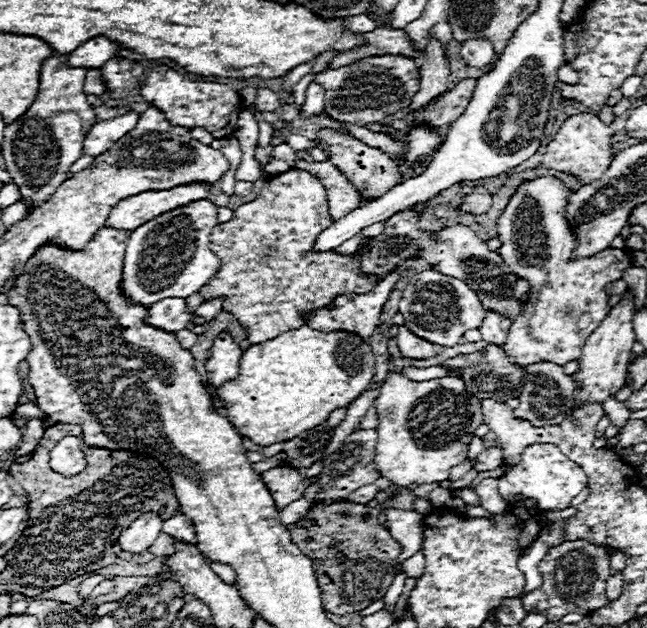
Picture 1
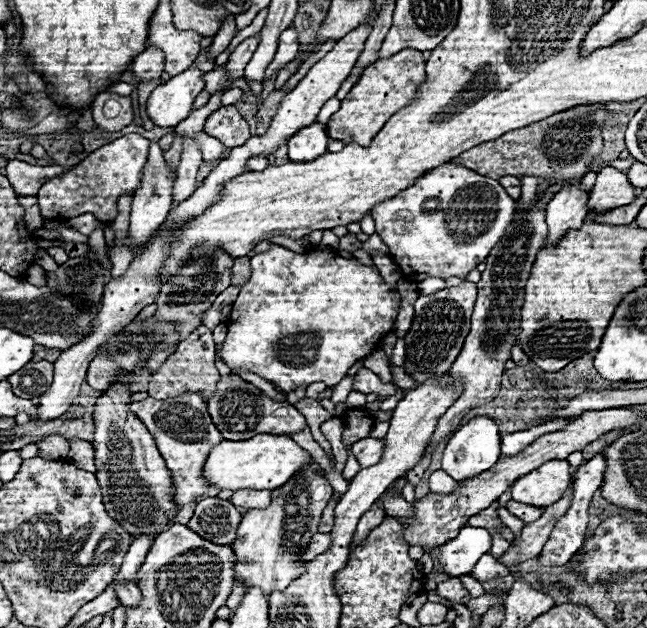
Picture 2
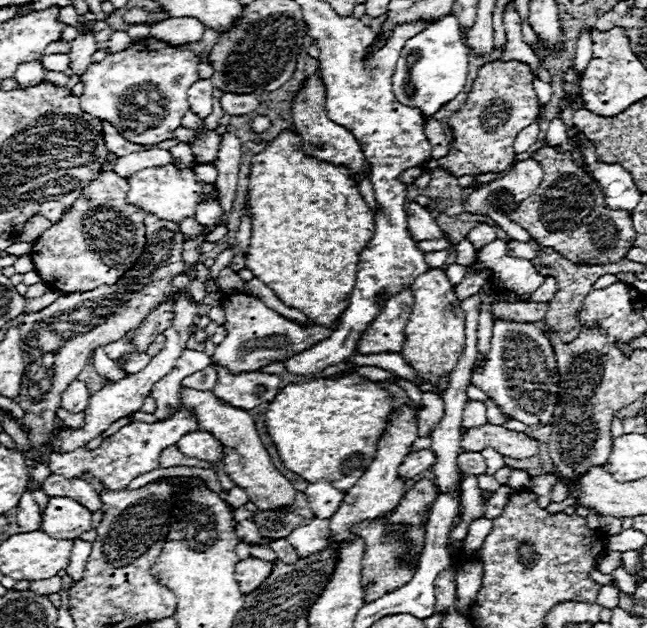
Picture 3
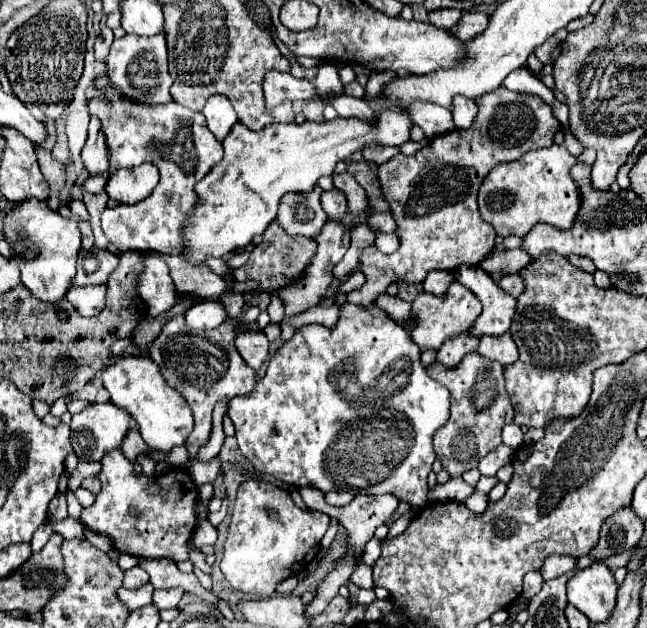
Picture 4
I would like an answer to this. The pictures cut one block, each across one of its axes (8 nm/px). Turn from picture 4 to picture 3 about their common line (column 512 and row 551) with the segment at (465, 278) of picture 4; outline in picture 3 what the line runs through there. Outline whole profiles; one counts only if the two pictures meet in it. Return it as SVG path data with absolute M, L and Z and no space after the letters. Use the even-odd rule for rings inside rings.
M314 518L306 526L294 528L292 534L288 536L290 544L298 548L298 556L310 556L310 552L322 552L322 548L326 548L328 538L330 538L328 520L320 518Z

